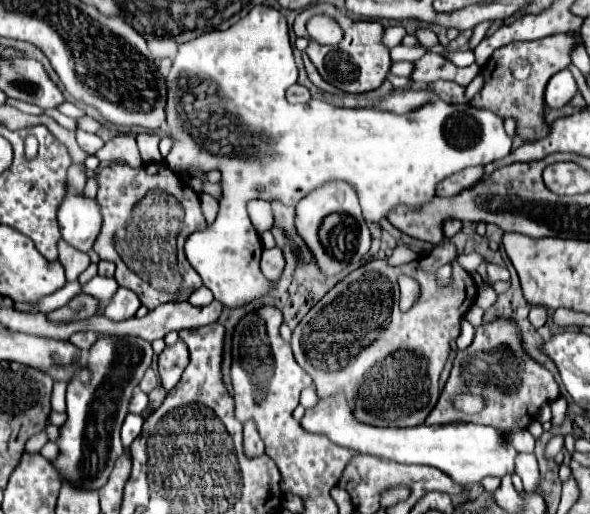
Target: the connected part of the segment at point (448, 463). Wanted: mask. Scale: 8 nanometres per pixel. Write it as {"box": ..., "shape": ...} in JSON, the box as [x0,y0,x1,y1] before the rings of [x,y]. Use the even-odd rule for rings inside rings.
{"box":[301,394,515,486],"shape":[[[335,394],[335,396],[327,396],[323,400],[317,402],[317,406],[307,408],[303,418],[301,418],[301,426],[311,432],[311,434],[325,434],[331,442],[351,448],[359,454],[369,454],[369,456],[377,456],[377,458],[385,458],[385,460],[393,460],[399,464],[423,464],[423,466],[433,466],[441,472],[445,472],[449,478],[453,478],[455,482],[459,482],[461,486],[471,486],[475,482],[481,482],[485,476],[505,476],[505,474],[513,474],[515,472],[515,448],[497,434],[495,428],[491,426],[479,426],[479,424],[467,424],[467,422],[453,422],[453,424],[437,424],[437,426],[413,426],[413,428],[377,428],[377,426],[369,426],[365,422],[359,422],[353,414],[351,408],[347,406],[347,400],[343,398],[343,394]]]}

